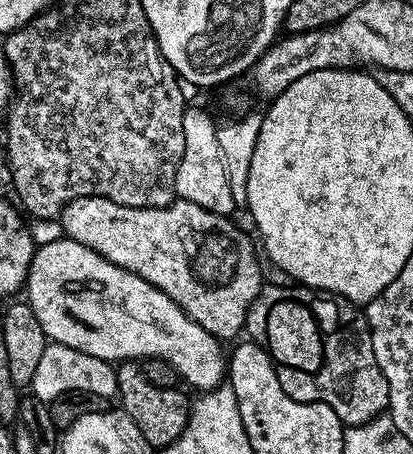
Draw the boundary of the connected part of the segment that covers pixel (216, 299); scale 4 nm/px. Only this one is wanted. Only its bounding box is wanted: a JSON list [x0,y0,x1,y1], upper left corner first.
[62,195,265,339]

